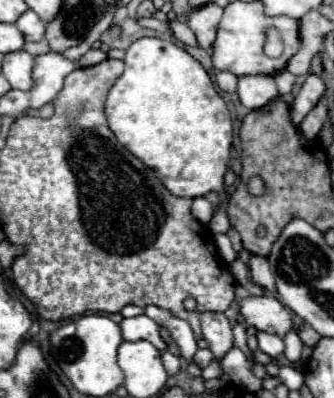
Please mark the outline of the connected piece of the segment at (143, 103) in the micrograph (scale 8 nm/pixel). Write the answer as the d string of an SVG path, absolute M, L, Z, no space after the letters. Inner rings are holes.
M140 38L128 50L124 58L126 70L108 92L106 118L108 126L118 142L140 158L148 168L156 172L160 182L182 198L198 198L208 192L220 192L224 186L224 174L230 160L232 144L232 118L226 102L216 92L210 76L198 60L194 60L184 48L170 40Z

